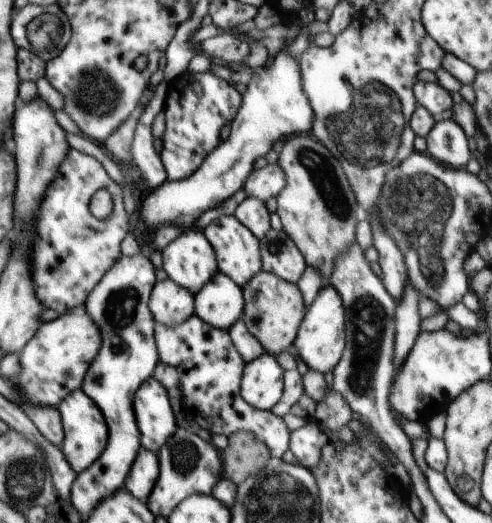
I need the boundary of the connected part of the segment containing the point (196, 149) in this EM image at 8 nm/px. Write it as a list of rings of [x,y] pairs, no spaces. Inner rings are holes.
[[[186,71],[164,85],[166,130],[159,155],[168,181],[188,178],[203,164],[204,159],[222,142],[220,130],[231,124],[240,110],[242,95],[233,82],[206,73]]]

